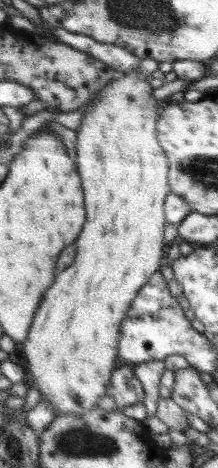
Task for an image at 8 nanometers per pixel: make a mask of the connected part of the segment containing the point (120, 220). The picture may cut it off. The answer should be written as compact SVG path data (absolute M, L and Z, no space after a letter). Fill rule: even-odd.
M139 67L130 71L120 72L116 79L108 81L94 98L90 100L90 107L86 108L84 117L80 122L80 126L75 130L78 138L76 144L76 163L77 172L80 176L83 187L83 199L85 203L86 221L83 229L80 231L78 238L73 242L76 246L76 258L62 272L55 276L54 283L48 288L45 297L41 300L38 310L35 312L34 320L30 326L28 336L24 342L24 354L26 354L26 362L28 362L28 378L30 384L38 386L41 397L50 399L50 403L54 405L54 418L62 413L86 413L88 409L98 406L98 402L102 396L106 395L107 385L111 384L112 371L119 365L118 361L118 335L120 335L122 319L126 316L126 311L130 309L130 304L138 295L140 288L148 282L148 280L159 270L166 261L167 245L163 238L163 228L166 224L163 207L166 196L171 193L168 183L169 164L162 149L162 145L157 140L156 124L159 118L160 109L163 105L159 100L152 97L152 86L148 83L148 75L140 73Z

